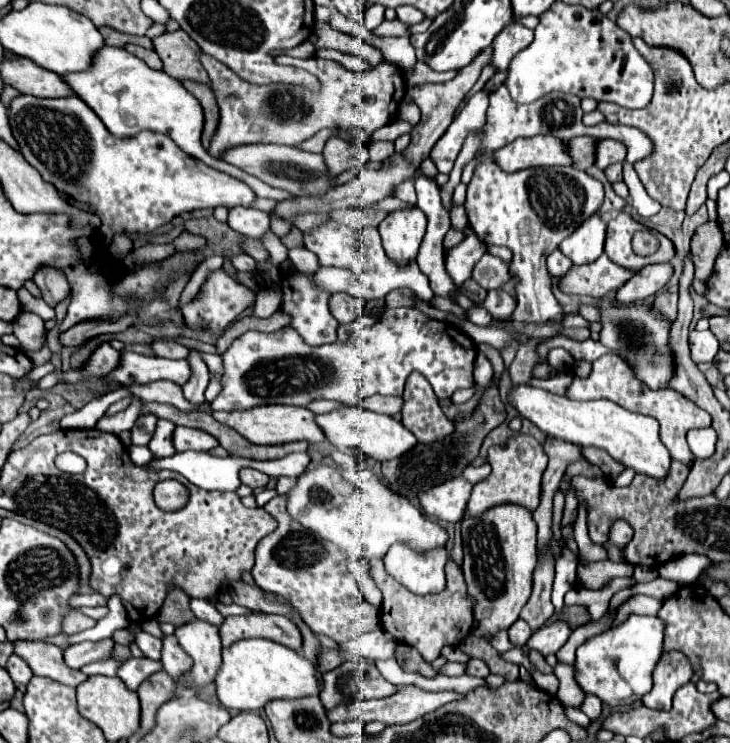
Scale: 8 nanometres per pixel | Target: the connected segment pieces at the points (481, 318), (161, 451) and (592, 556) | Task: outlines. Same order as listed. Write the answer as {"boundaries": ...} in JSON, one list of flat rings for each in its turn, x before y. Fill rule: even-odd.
{"boundaries":[[[469,309,469,321,473,321,475,325,487,325,493,317,485,311,485,309]],[[159,419,159,427,157,427,153,439,147,445,155,459,163,459,163,457,169,457,169,455,175,453,173,439,171,439,173,429,175,429,175,423,169,423,167,419]],[[579,507,579,517,575,521,575,541,579,547,579,557,583,561,603,561,607,559,607,553,601,545,595,545,587,535,587,523,585,523,585,509]]]}

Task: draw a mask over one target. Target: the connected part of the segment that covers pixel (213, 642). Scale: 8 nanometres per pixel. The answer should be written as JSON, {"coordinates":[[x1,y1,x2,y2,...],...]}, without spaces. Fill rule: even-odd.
{"coordinates":[[195,619,193,623,187,623,185,627,177,627,175,637,181,649,193,661,193,667,185,671,181,679,175,681,177,683,175,697,199,695,209,683,215,681,219,667,223,663,219,629,201,619]]}

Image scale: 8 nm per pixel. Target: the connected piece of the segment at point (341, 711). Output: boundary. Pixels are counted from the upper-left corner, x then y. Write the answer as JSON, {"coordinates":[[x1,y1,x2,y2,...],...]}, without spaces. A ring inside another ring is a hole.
{"coordinates":[[403,685,395,695,391,697,385,697,385,699,370,699,370,700,358,700,349,703,349,705,341,705,341,707,335,707,333,711,327,713,329,721,331,723,337,723,337,721,353,721,353,719,359,719,363,723,371,723,371,721,381,721,385,723,387,727,391,725,401,725,401,723,409,723,417,717,423,717,435,709,439,709,441,705,453,701,453,699,459,699,463,697,461,693,455,693,455,691,441,691,441,693,429,693,429,691,423,691,415,685]]}

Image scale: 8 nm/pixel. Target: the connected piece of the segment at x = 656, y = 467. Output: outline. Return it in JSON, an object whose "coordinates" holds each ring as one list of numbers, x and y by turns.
{"coordinates":[[529,385,513,387,509,401,513,407,517,407,521,417,527,417,529,421,533,421,543,433,551,437,577,443,581,447,603,449,615,461,623,463,635,473,643,473,655,479,665,479,669,475,671,455,667,447,663,445,663,441,659,439,657,419,651,419,641,413,631,413,613,401,605,401,605,399,571,401,567,397,555,395,539,387,529,387]]}

